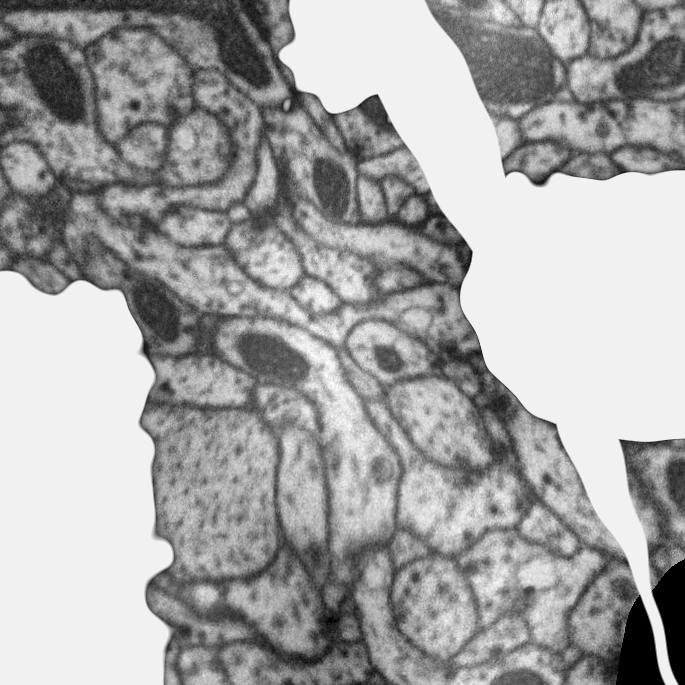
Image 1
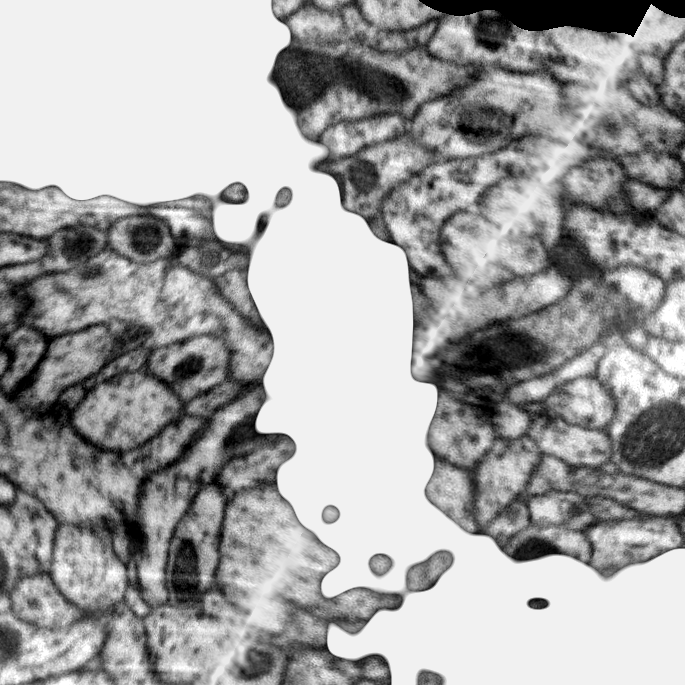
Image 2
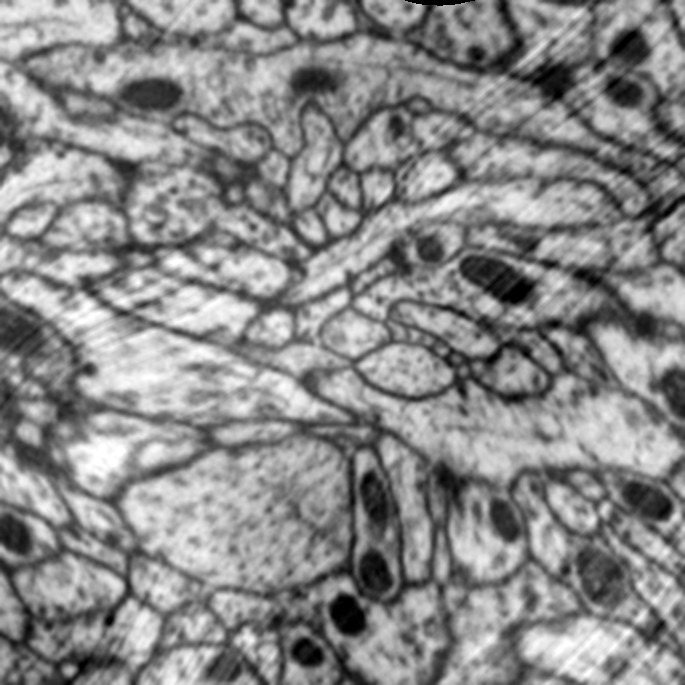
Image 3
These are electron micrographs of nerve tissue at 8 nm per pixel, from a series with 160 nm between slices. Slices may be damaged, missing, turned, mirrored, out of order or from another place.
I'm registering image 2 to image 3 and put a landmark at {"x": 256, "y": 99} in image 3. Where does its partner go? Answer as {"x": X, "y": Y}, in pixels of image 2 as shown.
{"x": 329, "y": 94}

